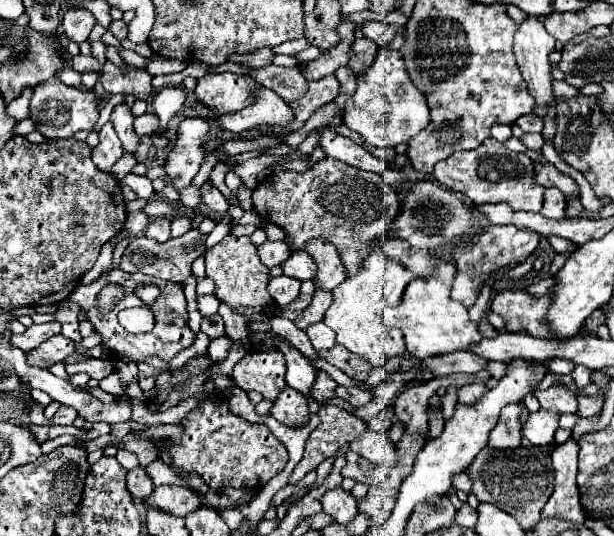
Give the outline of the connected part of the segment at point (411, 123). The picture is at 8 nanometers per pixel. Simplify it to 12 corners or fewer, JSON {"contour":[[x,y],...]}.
{"contour":[[378,48],[344,124],[394,148],[428,126],[400,52]]}

